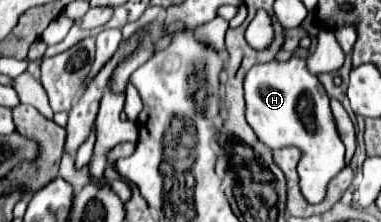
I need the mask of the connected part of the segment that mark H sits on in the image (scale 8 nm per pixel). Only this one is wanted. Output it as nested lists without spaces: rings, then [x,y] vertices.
[[[292,56],[286,62],[272,60],[252,66],[244,78],[244,94],[246,120],[260,142],[264,142],[272,150],[296,146],[304,152],[302,160],[298,162],[300,190],[310,204],[318,204],[326,194],[328,182],[342,168],[346,168],[344,144],[336,132],[330,114],[330,98],[320,80],[310,74],[306,60]]]

